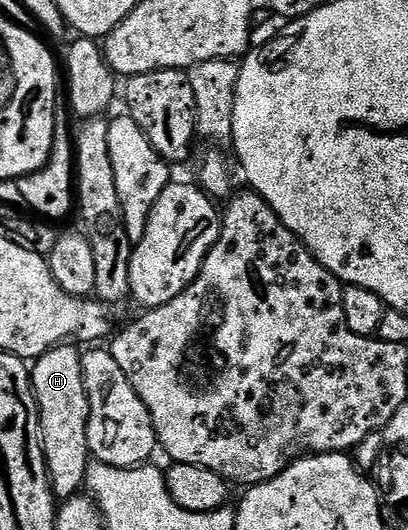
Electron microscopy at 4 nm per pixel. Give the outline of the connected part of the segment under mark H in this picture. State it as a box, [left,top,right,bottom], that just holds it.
[31,343,91,499]

